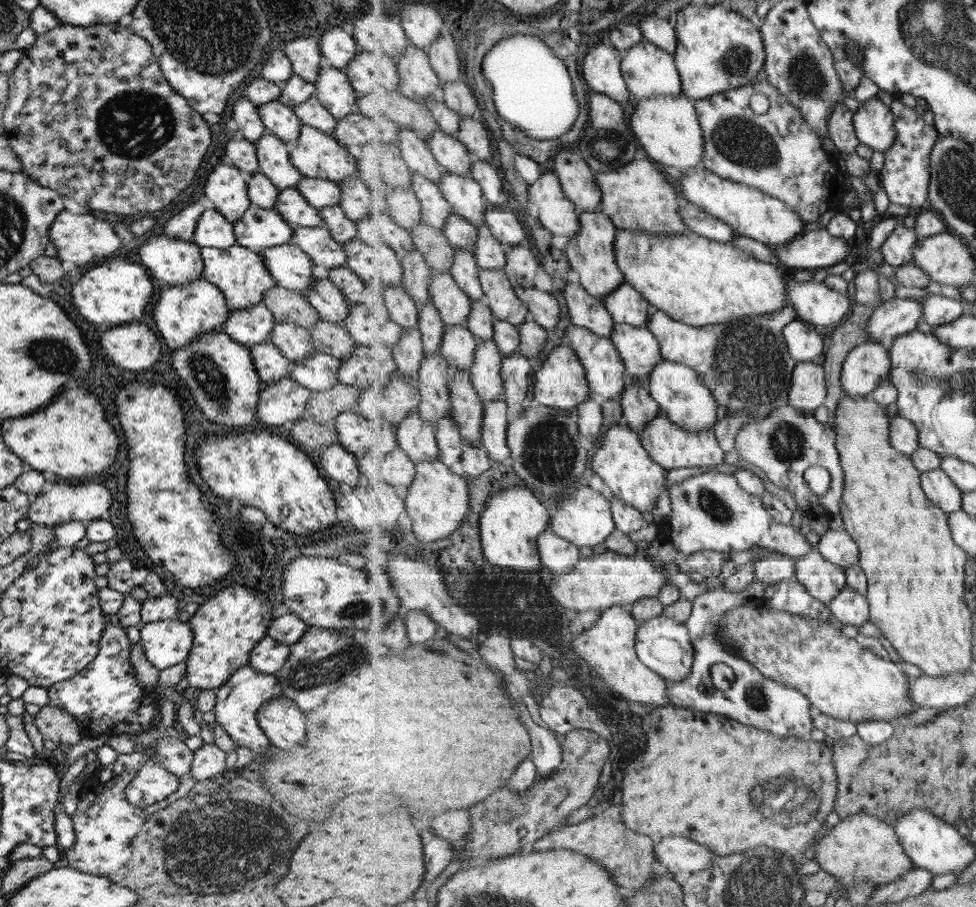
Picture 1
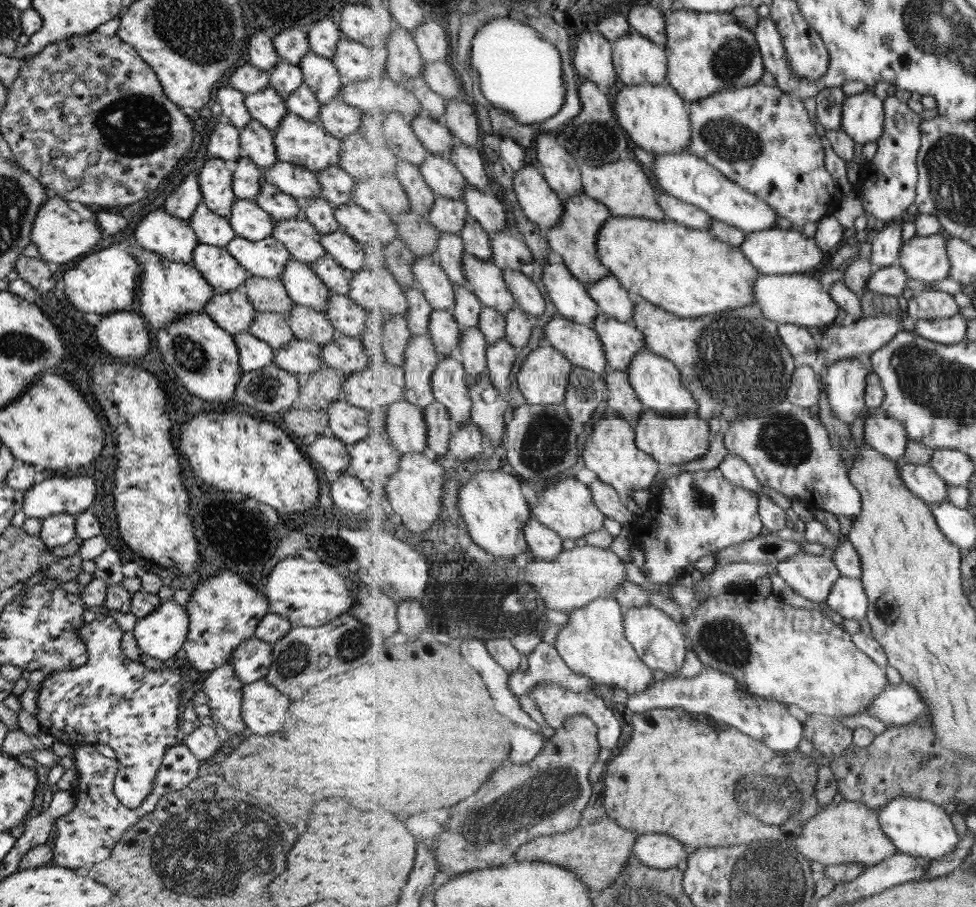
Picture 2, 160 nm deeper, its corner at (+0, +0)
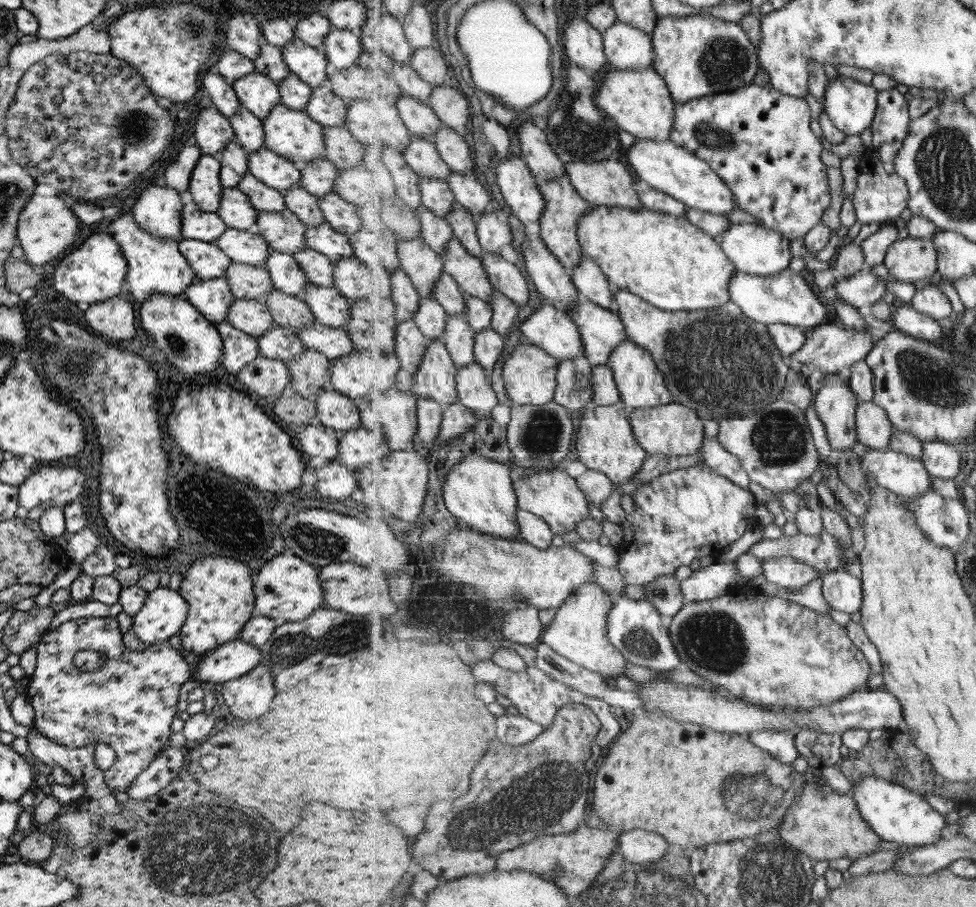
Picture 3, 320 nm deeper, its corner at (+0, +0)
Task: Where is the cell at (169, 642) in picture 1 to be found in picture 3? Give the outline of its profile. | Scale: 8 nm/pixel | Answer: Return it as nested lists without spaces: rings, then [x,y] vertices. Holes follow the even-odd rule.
[[[164,584],[147,593],[143,606],[132,616],[132,630],[145,645],[168,641],[186,617],[186,602]]]

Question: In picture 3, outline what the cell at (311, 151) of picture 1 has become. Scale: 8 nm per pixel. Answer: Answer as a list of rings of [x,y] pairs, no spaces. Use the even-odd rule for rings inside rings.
[[[279,103],[271,107],[266,117],[261,120],[261,126],[264,146],[288,161],[299,165],[323,157],[322,126],[313,122],[303,111],[296,111]]]

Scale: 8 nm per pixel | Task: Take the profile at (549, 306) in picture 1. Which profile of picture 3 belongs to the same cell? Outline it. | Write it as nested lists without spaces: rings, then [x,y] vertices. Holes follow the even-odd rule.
[[[485,251],[481,259],[495,290],[511,298],[517,305],[524,306],[529,302],[529,284],[515,264],[507,262],[499,253],[489,251]]]

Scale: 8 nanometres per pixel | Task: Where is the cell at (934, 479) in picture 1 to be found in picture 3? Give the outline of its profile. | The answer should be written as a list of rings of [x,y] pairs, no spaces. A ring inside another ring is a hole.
[[[868,448],[860,468],[870,480],[907,499],[919,498],[932,490],[932,476],[922,459],[893,450]]]

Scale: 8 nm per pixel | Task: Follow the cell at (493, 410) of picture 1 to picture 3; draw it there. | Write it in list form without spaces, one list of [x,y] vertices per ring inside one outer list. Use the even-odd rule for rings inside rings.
[[[477,362],[458,366],[456,381],[459,402],[483,420],[493,417],[493,411],[500,405],[487,369]]]

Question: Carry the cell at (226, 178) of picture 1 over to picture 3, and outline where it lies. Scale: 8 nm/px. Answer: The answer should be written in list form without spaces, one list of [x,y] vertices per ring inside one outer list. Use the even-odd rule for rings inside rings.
[[[201,155],[191,169],[188,191],[191,200],[203,212],[215,213],[222,189],[218,172],[220,164],[211,155]]]

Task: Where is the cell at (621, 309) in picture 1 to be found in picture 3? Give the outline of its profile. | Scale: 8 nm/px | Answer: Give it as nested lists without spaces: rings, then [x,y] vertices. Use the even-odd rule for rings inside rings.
[[[585,256],[582,263],[575,267],[572,278],[582,296],[607,310],[617,311],[615,287],[609,283],[609,278],[594,259]]]

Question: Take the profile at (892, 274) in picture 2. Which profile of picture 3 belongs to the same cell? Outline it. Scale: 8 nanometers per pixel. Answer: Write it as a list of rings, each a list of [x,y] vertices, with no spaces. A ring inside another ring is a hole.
[[[867,267],[851,278],[842,278],[828,296],[834,298],[836,295],[843,303],[862,312],[882,300],[887,294],[886,283]]]

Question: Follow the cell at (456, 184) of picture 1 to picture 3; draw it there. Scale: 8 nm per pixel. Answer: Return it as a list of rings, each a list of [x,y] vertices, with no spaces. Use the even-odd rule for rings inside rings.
[[[412,136],[411,144],[406,148],[404,160],[422,177],[446,178],[453,172],[443,160],[437,145],[427,138]]]

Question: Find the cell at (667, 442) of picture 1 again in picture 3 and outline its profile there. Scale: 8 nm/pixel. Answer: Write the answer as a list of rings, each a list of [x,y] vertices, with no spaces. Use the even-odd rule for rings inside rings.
[[[669,403],[645,409],[629,411],[634,435],[639,444],[650,454],[667,456],[689,456],[699,453],[704,440],[703,422],[698,413],[681,403]]]

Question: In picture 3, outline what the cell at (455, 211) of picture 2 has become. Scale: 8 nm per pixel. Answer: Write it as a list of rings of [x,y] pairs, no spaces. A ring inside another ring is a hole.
[[[422,177],[420,187],[422,204],[429,207],[437,216],[446,218],[457,201],[449,183],[440,178]]]

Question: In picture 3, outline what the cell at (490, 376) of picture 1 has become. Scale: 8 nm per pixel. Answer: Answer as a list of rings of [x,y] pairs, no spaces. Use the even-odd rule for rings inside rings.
[[[465,313],[449,315],[443,342],[457,366],[464,367],[477,361],[475,359],[475,336],[477,334],[472,329]]]

